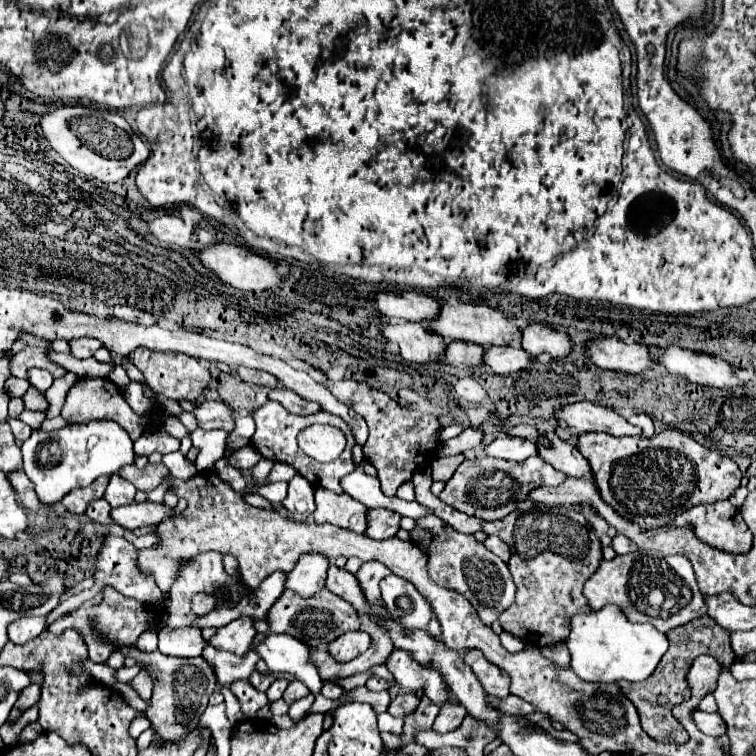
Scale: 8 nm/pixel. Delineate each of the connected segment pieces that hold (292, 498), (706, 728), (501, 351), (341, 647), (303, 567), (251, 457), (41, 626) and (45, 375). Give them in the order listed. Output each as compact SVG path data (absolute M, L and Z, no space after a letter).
M296 475L288 483L288 497L284 499L284 507L292 513L296 521L306 521L314 511L314 487L302 475Z
M694 711L692 715L694 723L698 725L700 731L704 731L706 735L712 737L720 737L726 733L726 723L718 713L706 713L706 711Z
M490 347L486 349L484 363L498 375L508 375L516 371L524 371L534 365L534 357L526 353L522 347Z
M348 631L340 637L336 637L328 647L332 657L338 659L340 663L352 661L360 653L364 653L366 649L370 649L370 635L366 631Z
M304 555L296 563L294 571L288 573L284 587L292 589L294 593L298 593L304 599L314 597L324 587L326 569L328 569L328 559L326 557Z
M242 447L238 449L232 457L230 457L230 465L244 471L244 469L252 469L262 455L258 455L258 451L254 447Z
M24 617L24 619L18 619L10 625L8 635L10 635L10 641L26 645L28 641L36 639L44 629L46 629L44 617Z
M34 369L34 371L28 371L28 381L30 381L30 385L34 385L38 391L44 393L44 391L52 385L54 377L52 377L48 371L38 371L38 369Z

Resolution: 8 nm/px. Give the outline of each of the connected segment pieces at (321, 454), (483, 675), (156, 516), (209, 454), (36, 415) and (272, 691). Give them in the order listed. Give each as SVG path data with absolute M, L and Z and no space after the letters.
M311 425L300 432L297 440L306 455L322 463L334 461L346 445L344 433L332 425Z
M468 649L464 653L464 661L472 667L472 671L476 673L478 681L482 683L484 691L488 691L488 695L500 697L500 699L508 697L508 675L506 675L506 671L502 671L500 667L490 663L482 655L482 651Z
M154 501L130 503L124 507L112 509L112 519L126 529L160 525L162 521L172 519L172 517L176 517L174 507L168 507L166 503L154 503Z
M198 427L196 431L190 433L192 445L200 447L200 455L194 463L198 471L212 471L214 463L222 457L222 451L226 447L226 437L228 437L228 433L222 429L206 431L206 429Z
M24 410L18 419L29 425L33 430L36 430L40 428L44 419L46 419L46 411L34 412Z
M276 679L276 681L270 685L270 689L266 691L266 693L268 693L268 701L280 699L282 693L286 691L286 687L288 687L288 681L286 681L286 679Z

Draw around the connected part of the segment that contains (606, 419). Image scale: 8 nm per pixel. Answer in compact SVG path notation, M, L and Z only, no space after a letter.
M574 403L556 413L560 421L574 427L578 433L584 431L604 431L610 435L640 435L642 429L630 425L622 415L618 415L612 407L598 403Z

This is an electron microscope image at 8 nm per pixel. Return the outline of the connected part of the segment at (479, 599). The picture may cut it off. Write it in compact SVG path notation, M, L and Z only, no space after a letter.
M436 515L418 519L416 529L410 535L412 541L428 553L428 573L434 583L462 593L476 609L482 623L492 625L498 615L514 603L516 585L512 581L508 565L494 553L486 551L486 547L478 543L472 535L450 529L450 525L442 523L442 519L438 519Z

